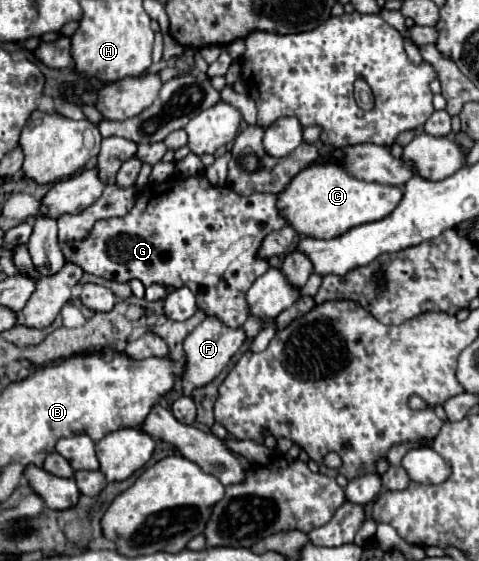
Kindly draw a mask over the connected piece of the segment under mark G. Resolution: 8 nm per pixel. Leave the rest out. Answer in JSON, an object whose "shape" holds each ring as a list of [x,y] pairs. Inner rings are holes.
{"shape":[[[204,176],[174,178],[164,184],[144,188],[126,218],[96,222],[90,238],[62,244],[62,252],[68,262],[76,262],[84,272],[108,280],[130,282],[130,278],[138,278],[144,286],[154,282],[172,288],[188,286],[196,296],[198,310],[218,318],[228,328],[242,328],[248,318],[246,290],[270,268],[266,260],[256,258],[256,252],[264,236],[280,230],[284,224],[284,218],[280,218],[276,210],[276,194],[254,192],[250,196],[240,196],[234,194],[230,186],[212,186]]]}

